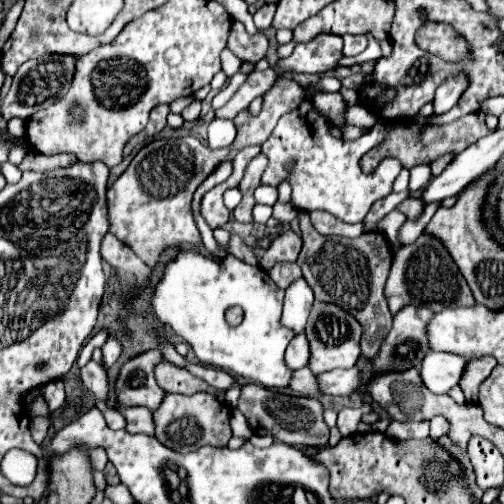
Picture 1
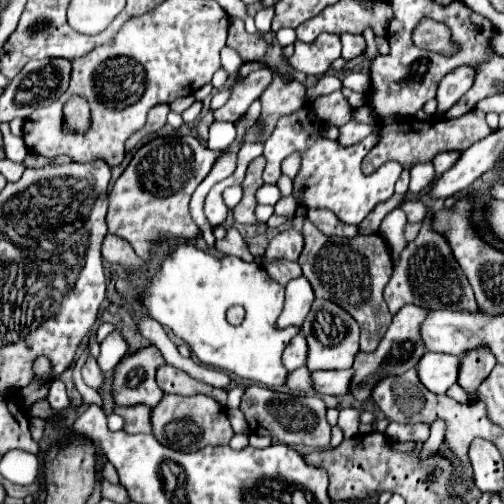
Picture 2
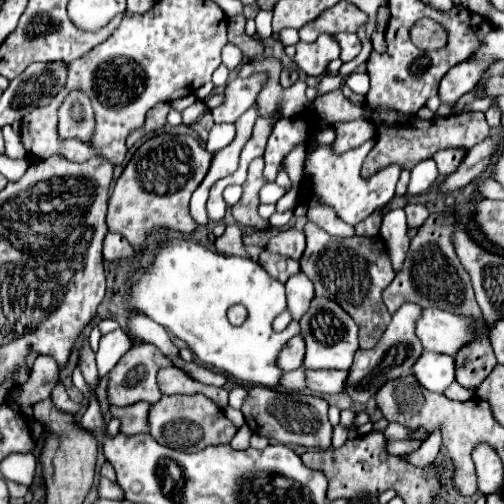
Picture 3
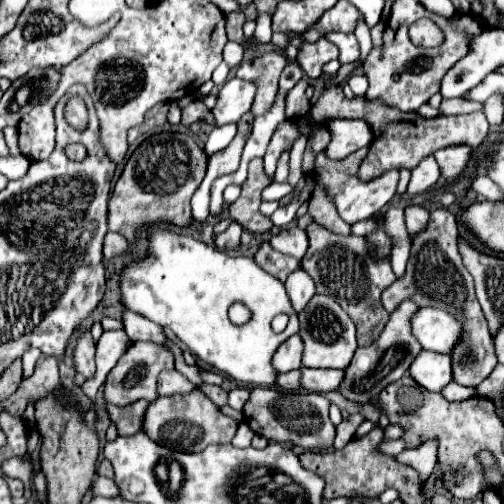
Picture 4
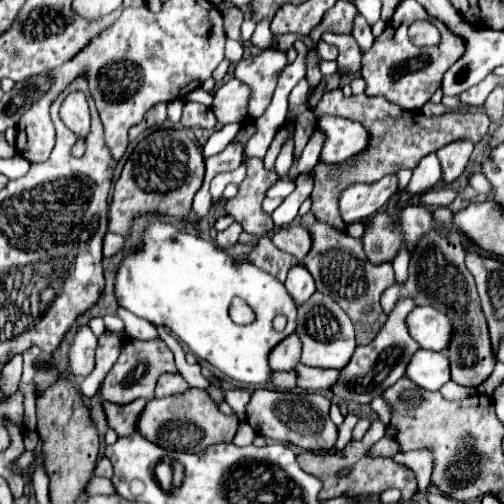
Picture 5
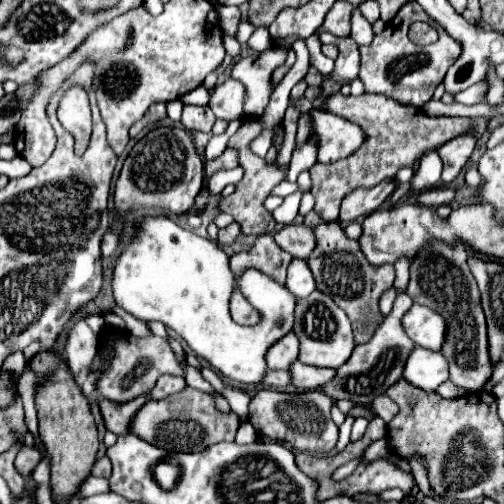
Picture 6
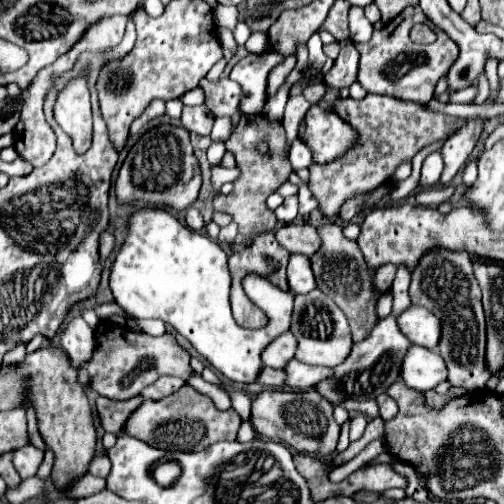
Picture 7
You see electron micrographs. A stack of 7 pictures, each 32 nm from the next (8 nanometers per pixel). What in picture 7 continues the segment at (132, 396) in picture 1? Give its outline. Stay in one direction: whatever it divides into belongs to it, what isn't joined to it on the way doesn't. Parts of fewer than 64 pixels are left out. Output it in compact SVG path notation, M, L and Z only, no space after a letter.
M100 322L94 330L96 344L92 358L82 364L88 372L88 386L100 396L110 400L128 400L138 396L148 384L158 380L162 374L174 374L182 380L192 376L190 354L172 332L164 332L162 336L148 336L144 332L134 332L126 326L118 326L114 322Z

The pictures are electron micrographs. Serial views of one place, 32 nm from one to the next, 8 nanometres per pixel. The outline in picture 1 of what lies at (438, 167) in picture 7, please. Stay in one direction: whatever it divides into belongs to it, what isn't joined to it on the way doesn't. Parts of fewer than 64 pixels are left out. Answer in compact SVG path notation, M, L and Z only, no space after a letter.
M420 164L410 170L410 192L420 192L420 188L428 186L432 180L432 170L430 164Z

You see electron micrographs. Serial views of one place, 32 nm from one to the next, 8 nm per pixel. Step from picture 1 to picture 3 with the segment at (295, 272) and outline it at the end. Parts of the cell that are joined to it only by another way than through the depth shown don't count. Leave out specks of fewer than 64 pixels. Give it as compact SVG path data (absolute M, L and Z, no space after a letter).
M266 248L260 252L258 256L258 264L276 280L286 282L288 276L292 276L292 272L300 272L300 264L292 258L280 256L280 254L272 254Z

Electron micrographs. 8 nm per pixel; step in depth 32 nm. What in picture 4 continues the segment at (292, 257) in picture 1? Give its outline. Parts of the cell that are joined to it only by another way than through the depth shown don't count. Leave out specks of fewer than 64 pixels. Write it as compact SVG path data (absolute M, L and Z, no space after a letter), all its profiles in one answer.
M290 226L290 228L282 228L278 234L274 234L270 238L270 244L278 252L286 252L286 254L302 260L302 256L308 250L308 236L306 236L306 230L302 230L298 226Z

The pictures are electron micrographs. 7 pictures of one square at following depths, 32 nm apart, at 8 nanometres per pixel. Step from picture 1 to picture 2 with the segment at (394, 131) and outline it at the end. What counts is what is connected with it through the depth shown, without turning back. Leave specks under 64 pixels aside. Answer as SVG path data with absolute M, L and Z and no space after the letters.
M472 110L454 120L432 118L432 120L424 120L424 124L422 122L416 124L416 118L390 116L390 120L378 118L378 124L380 124L380 142L368 152L368 156L364 158L364 164L362 164L362 172L366 176L376 172L382 164L386 164L390 160L394 160L394 162L402 164L402 168L410 170L414 164L434 160L434 156L438 152L466 150L474 142L478 142L486 136L486 120L484 120L484 112L480 112L480 110Z

